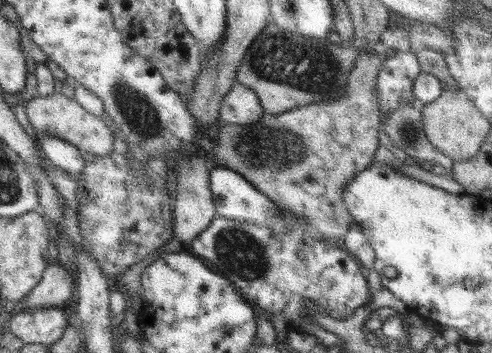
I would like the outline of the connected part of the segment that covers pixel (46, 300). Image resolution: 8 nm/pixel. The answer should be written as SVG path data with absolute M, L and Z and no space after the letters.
M49 263L41 281L31 293L16 301L16 311L41 310L49 307L64 307L78 284L78 275L59 268L58 263Z

